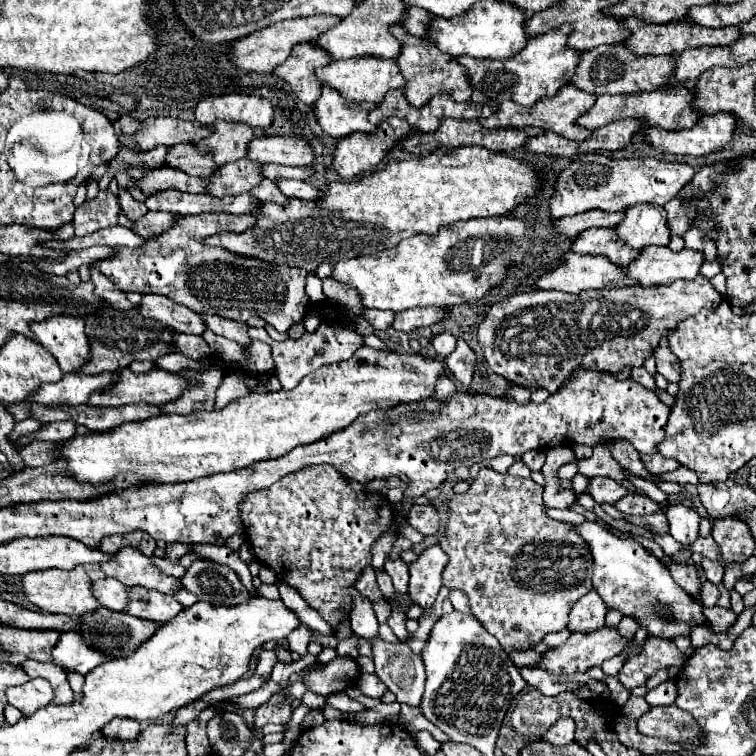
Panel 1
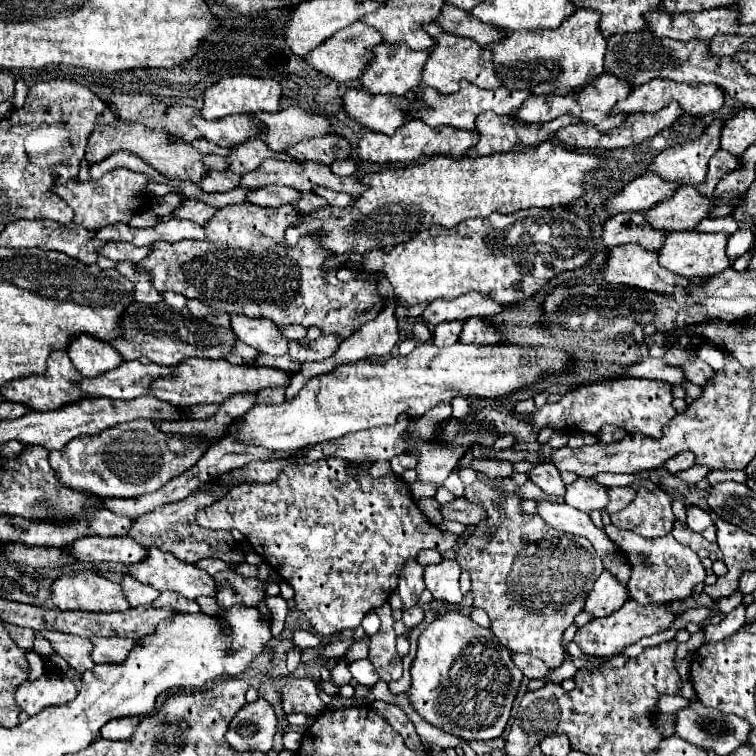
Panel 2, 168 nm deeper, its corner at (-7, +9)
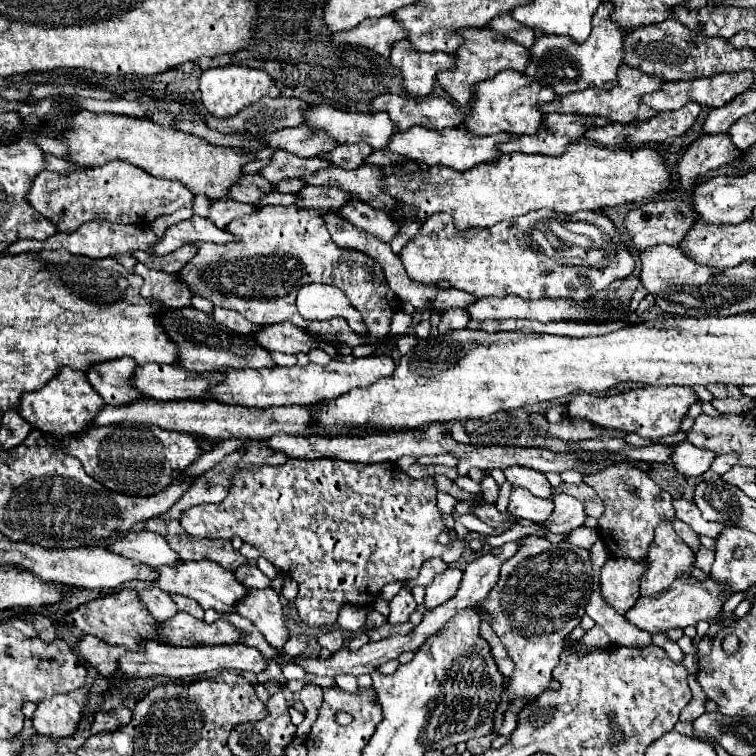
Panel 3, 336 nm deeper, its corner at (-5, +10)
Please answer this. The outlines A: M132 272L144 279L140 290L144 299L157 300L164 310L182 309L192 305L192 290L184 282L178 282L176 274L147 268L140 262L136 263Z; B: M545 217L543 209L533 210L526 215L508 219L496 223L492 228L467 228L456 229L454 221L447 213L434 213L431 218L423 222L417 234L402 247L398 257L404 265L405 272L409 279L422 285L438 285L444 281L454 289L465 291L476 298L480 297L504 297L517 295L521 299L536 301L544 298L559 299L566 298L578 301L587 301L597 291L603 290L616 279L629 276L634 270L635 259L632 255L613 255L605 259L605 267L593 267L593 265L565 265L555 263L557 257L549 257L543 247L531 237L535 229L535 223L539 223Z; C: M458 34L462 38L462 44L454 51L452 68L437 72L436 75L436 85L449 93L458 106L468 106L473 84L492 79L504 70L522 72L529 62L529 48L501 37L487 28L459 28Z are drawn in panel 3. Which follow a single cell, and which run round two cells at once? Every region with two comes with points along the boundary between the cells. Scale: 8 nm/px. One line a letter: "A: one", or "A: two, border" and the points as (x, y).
A: one
B: one
C: one

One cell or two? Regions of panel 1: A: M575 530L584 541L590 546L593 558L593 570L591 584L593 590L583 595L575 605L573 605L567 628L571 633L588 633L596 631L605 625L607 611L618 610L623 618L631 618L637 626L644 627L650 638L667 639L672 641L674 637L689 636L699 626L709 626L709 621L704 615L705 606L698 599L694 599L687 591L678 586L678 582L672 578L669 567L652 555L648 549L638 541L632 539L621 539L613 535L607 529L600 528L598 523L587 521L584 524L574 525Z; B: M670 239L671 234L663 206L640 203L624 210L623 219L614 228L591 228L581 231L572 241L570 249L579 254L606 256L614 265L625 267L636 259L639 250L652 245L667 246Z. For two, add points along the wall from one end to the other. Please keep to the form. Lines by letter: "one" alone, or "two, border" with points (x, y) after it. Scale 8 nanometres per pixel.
A: two, border (592, 590), (600, 599), (609, 609)
B: two, border (613, 228), (614, 234), (618, 238), (633, 249), (638, 250)

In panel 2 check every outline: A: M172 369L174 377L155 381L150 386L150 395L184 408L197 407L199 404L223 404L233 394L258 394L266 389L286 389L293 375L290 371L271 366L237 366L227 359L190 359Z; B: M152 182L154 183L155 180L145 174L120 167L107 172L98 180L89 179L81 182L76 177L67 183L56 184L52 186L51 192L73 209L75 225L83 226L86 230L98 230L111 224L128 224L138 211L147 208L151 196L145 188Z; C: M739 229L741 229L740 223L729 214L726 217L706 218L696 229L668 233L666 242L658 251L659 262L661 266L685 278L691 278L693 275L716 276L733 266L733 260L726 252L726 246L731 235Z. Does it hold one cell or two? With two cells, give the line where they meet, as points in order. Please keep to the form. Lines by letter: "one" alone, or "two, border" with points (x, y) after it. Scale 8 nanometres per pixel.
A: one
B: one
C: two, border (695, 229), (709, 232), (723, 230), (731, 234)

